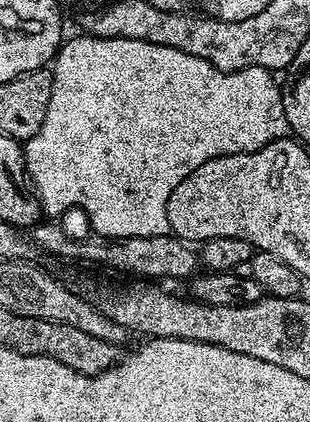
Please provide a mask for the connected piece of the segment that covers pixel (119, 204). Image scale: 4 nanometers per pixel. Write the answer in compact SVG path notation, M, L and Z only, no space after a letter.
M77 33L74 39L66 38L62 42L52 64L53 84L51 85L51 101L47 105L47 117L43 117L43 125L39 125L39 133L35 137L24 140L25 168L37 199L41 202L42 212L49 217L57 217L60 211L69 211L72 207L82 207L89 218L89 227L103 237L155 237L170 234L167 221L167 201L171 201L171 193L175 193L175 185L183 181L199 165L224 155L251 153L263 149L277 139L284 139L290 134L287 113L283 109L282 88L275 80L274 72L263 67L248 67L242 71L220 71L215 65L203 61L199 57L191 57L191 53L183 53L179 49L171 49L167 45L155 45L151 41L139 41L131 37L115 37L100 39L98 35Z

